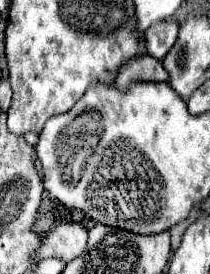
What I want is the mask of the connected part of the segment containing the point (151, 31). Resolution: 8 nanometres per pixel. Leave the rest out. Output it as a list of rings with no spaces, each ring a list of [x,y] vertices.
[[[161,21],[155,23],[153,27],[149,27],[145,31],[145,39],[147,39],[147,53],[155,59],[163,59],[169,49],[173,47],[177,33],[179,33],[179,23],[177,21]]]

